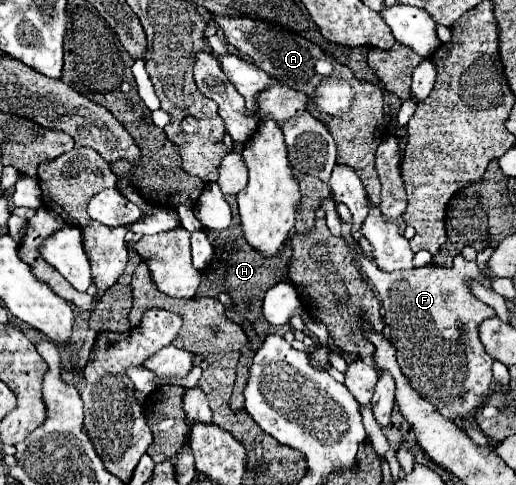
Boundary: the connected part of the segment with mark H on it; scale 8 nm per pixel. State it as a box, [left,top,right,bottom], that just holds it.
[196,207,292,339]

